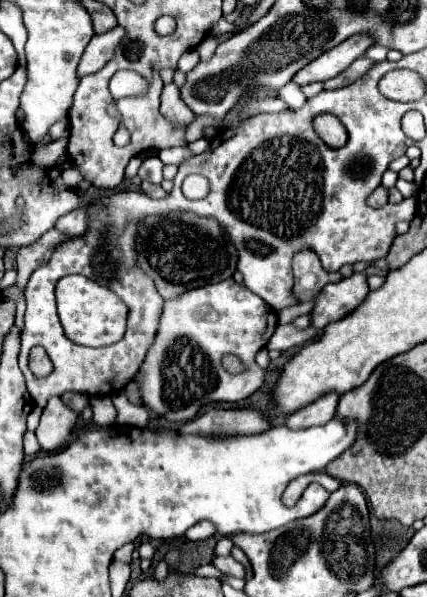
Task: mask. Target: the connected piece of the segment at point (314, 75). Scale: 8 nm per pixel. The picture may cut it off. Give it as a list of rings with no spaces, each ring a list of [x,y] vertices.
[[[363,34],[351,36],[347,42],[335,46],[331,52],[325,52],[323,56],[315,58],[311,64],[301,68],[301,72],[293,78],[293,82],[299,86],[311,84],[311,82],[325,82],[337,76],[339,72],[343,72],[353,60],[363,56],[371,44],[373,40],[369,36],[363,36]]]

